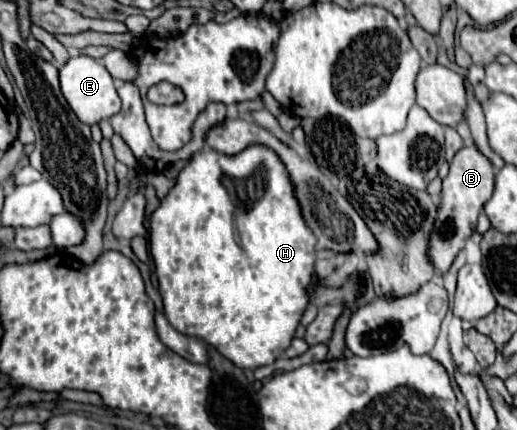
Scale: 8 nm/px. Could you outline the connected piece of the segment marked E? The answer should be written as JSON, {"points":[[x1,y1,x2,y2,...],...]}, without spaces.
{"points":[[90,55,70,57,60,67,60,89,62,89,62,95,68,101,70,109,76,113,76,117,82,123,94,125,100,119,110,119,112,115,116,115,116,111,120,111,120,97,116,93,114,79,110,77,108,69]]}

